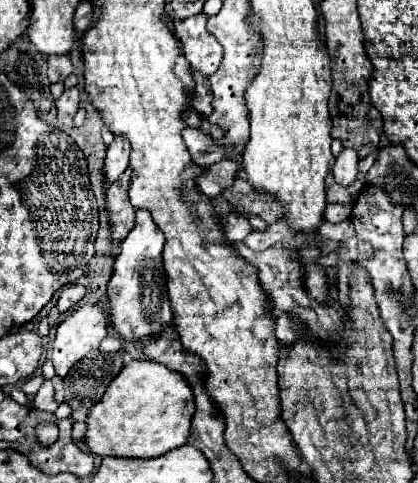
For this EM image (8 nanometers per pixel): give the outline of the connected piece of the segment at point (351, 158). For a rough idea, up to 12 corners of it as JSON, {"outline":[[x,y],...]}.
{"outline":[[343,148],[333,174],[339,186],[357,182],[357,152]]}

